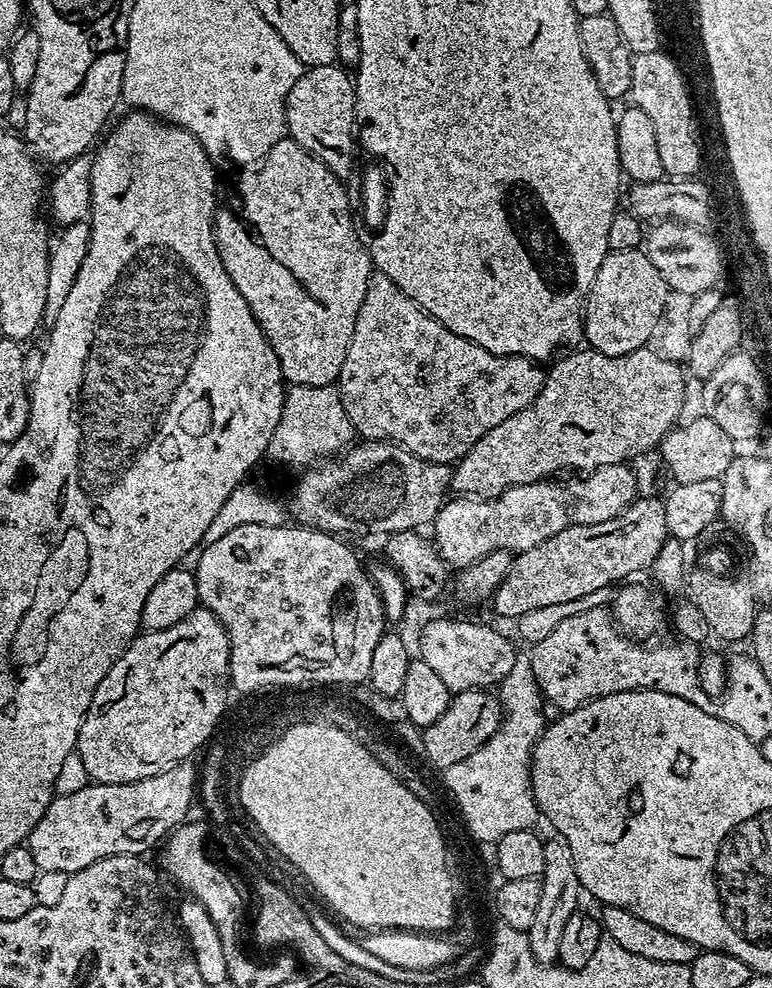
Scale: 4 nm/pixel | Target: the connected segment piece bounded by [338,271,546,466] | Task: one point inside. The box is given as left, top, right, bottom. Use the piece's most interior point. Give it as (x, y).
(406, 378)

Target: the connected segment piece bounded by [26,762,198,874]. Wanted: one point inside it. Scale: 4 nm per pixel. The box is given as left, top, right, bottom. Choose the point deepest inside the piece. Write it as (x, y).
(102, 820)

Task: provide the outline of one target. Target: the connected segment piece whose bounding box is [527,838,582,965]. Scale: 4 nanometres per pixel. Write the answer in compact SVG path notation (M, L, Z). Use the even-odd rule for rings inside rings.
M551 839L544 840L546 866L543 874L538 877L542 898L538 898L538 911L534 914L534 922L530 922L527 933L532 957L539 964L555 965L560 959L558 945L566 922L581 907L582 889L578 882L578 870L574 870L574 854L570 854L570 846L566 846L562 839Z

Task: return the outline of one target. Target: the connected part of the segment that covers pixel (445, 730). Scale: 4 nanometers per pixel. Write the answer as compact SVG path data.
M466 690L455 693L442 718L434 722L428 728L423 729L424 756L437 770L443 770L454 766L454 762L462 762L462 758L470 758L482 745L500 729L502 709L500 697L495 691Z

